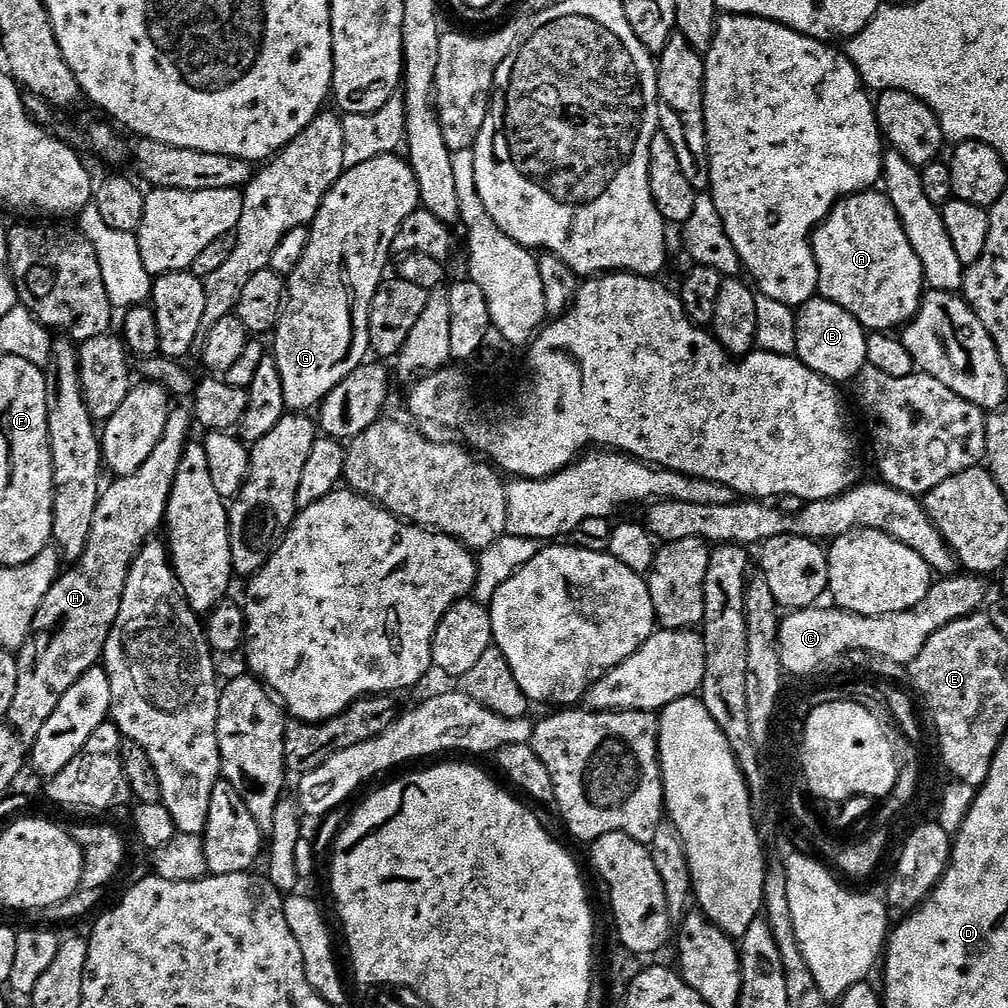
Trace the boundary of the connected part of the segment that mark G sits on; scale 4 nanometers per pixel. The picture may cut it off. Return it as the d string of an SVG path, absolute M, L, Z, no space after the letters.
M393 153L384 154L360 166L345 169L338 182L327 192L311 222L308 244L300 264L287 277L286 303L274 329L274 355L282 374L284 406L293 413L304 414L315 409L328 397L330 390L342 382L342 378L356 369L357 357L348 356L356 340L356 312L352 309L349 292L352 280L357 294L364 300L371 300L385 279L384 272L393 255L392 244L399 226L421 205L420 187L412 165L407 159L398 157Z

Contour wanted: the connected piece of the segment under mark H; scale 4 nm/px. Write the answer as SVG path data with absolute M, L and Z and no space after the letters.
M173 407L168 413L166 430L162 430L162 438L158 438L158 446L154 446L150 458L134 470L134 474L115 477L112 485L105 487L100 493L100 500L94 510L93 524L90 526L89 540L85 552L71 566L65 567L56 577L54 586L50 586L50 594L42 598L42 606L38 606L38 614L34 614L34 622L30 626L30 634L26 642L18 649L16 665L18 666L18 686L14 694L14 702L8 711L7 723L14 729L17 736L26 746L31 746L44 723L58 707L58 702L66 694L70 686L88 670L101 663L106 638L114 626L114 618L118 618L118 606L122 598L122 590L126 586L126 578L134 558L140 552L140 547L148 539L155 537L161 531L167 514L168 499L171 488L178 477L178 468L187 446L190 443L188 435L194 428L194 412L191 407Z

